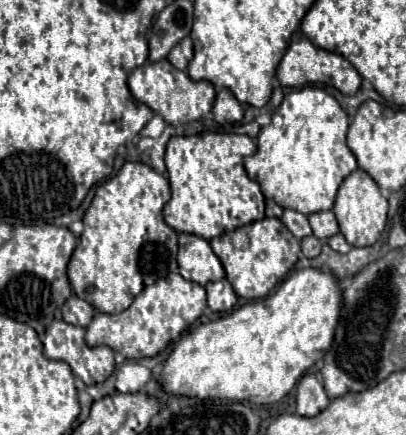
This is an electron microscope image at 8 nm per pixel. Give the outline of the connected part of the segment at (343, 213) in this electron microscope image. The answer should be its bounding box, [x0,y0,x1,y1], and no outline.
[334,170,388,246]

